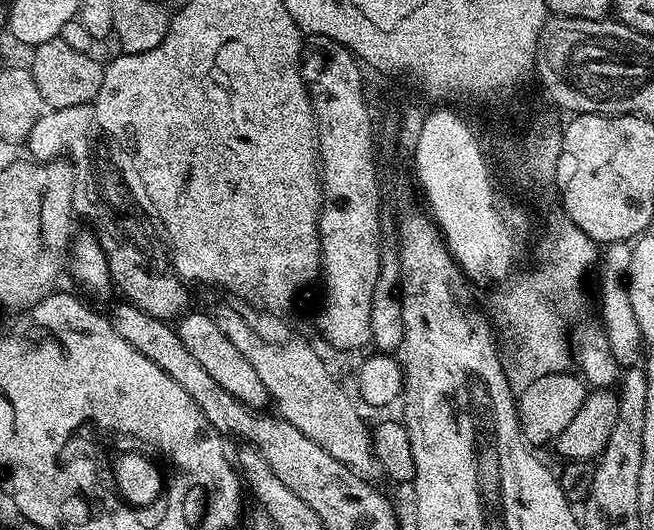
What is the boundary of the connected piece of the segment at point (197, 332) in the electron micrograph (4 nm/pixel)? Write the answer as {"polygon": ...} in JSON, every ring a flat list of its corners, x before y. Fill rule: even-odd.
{"polygon":[[185,311,175,325,176,333,182,338,182,346,186,346,186,350,190,350,190,354,194,354,194,358,206,369,206,374,230,390,234,398,251,408,263,409,263,404,269,403,270,397,266,386,262,386,262,378,258,378,258,373,254,371,254,366,250,366,250,362,246,362,246,358,242,358,241,352,235,348,234,342,222,334,215,315,207,316,204,312,192,311]]}

